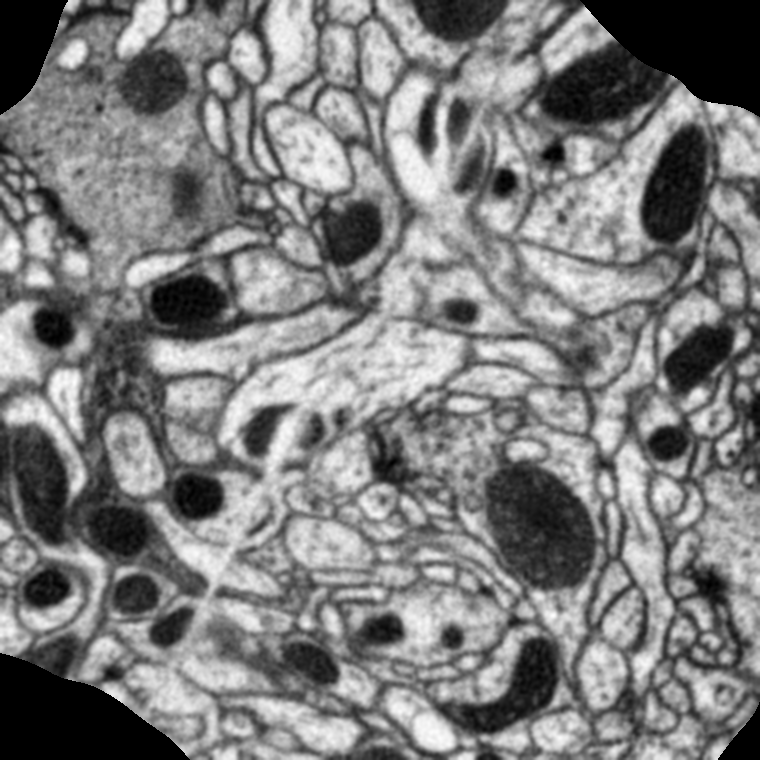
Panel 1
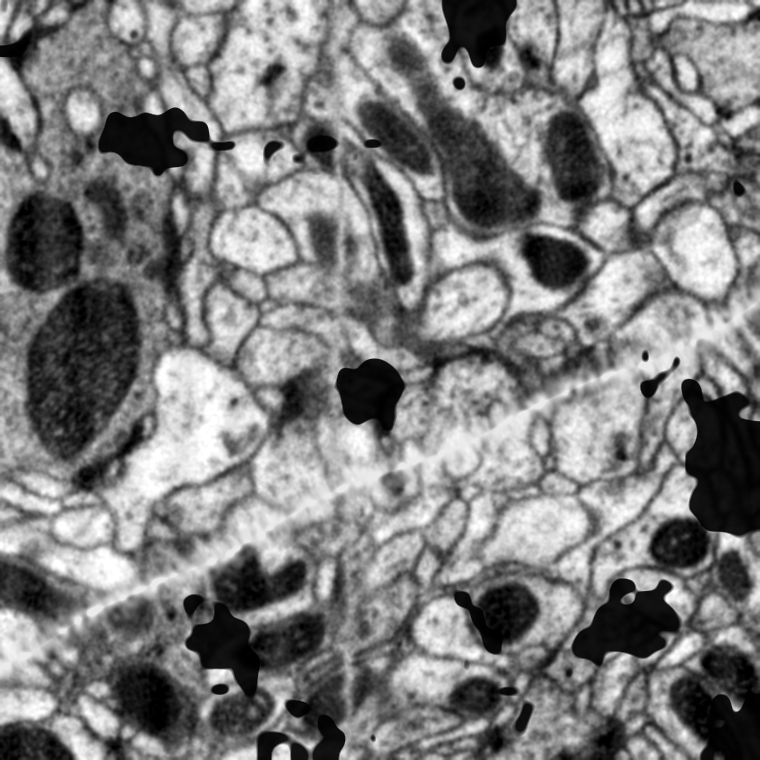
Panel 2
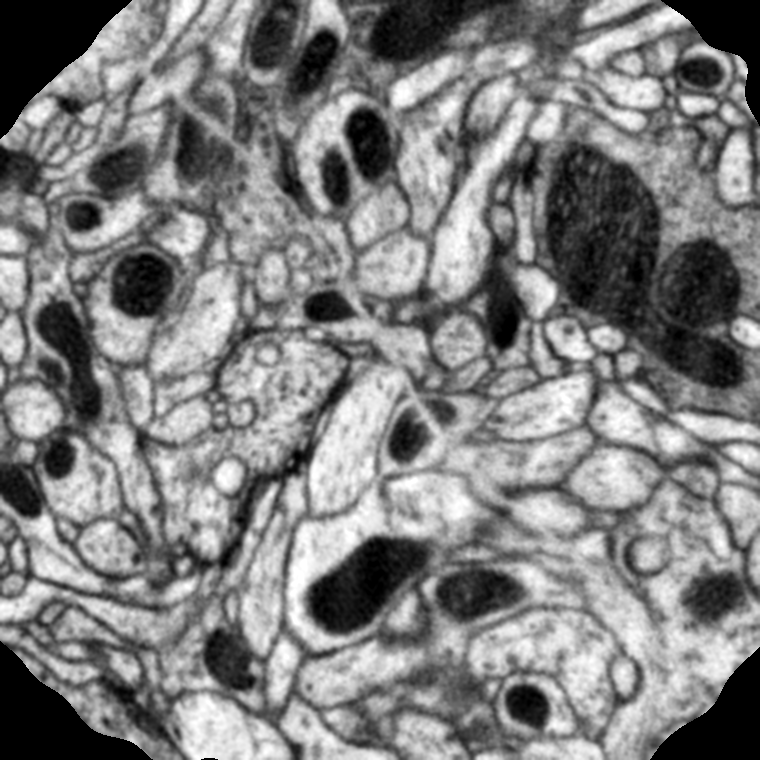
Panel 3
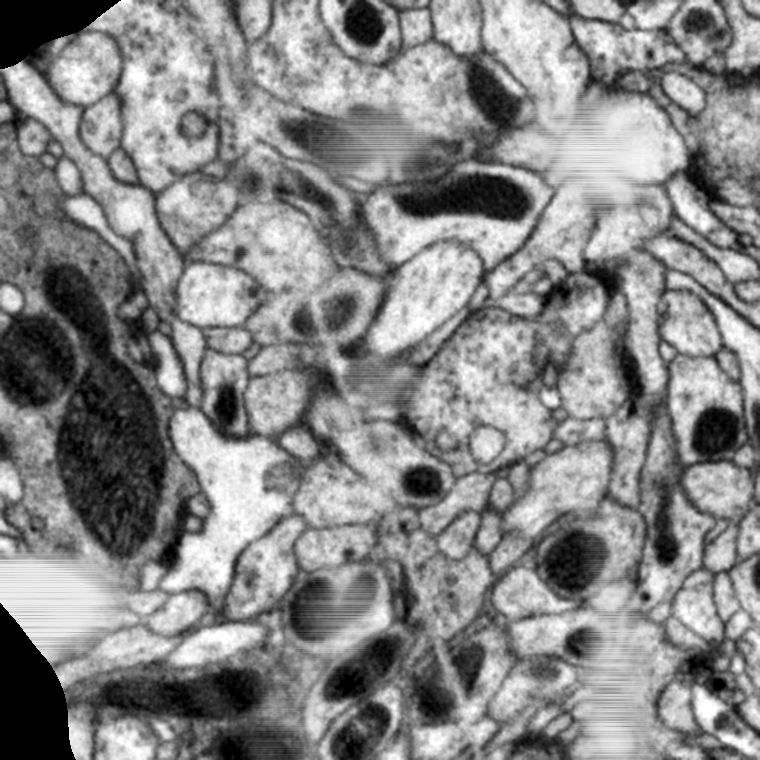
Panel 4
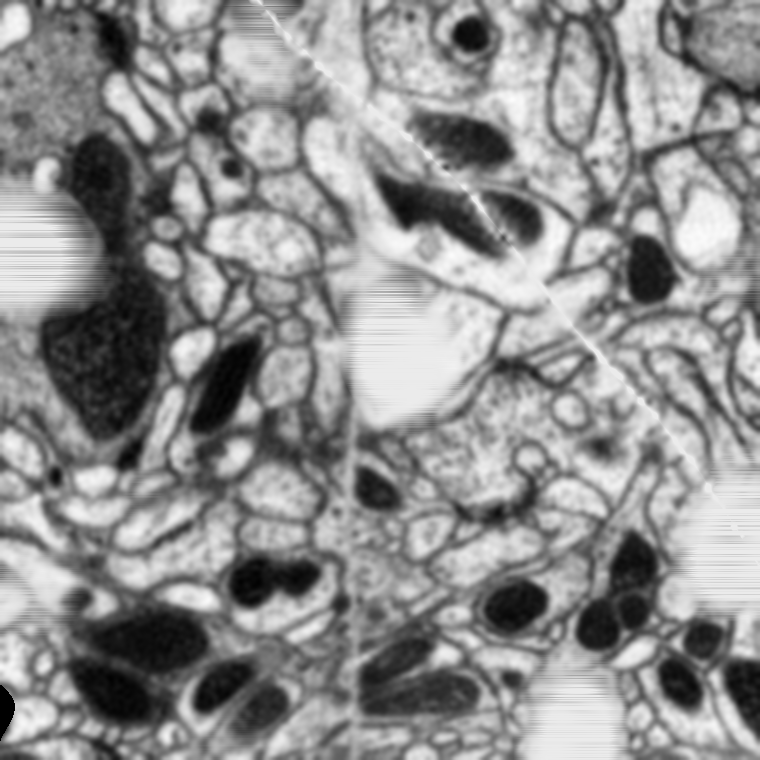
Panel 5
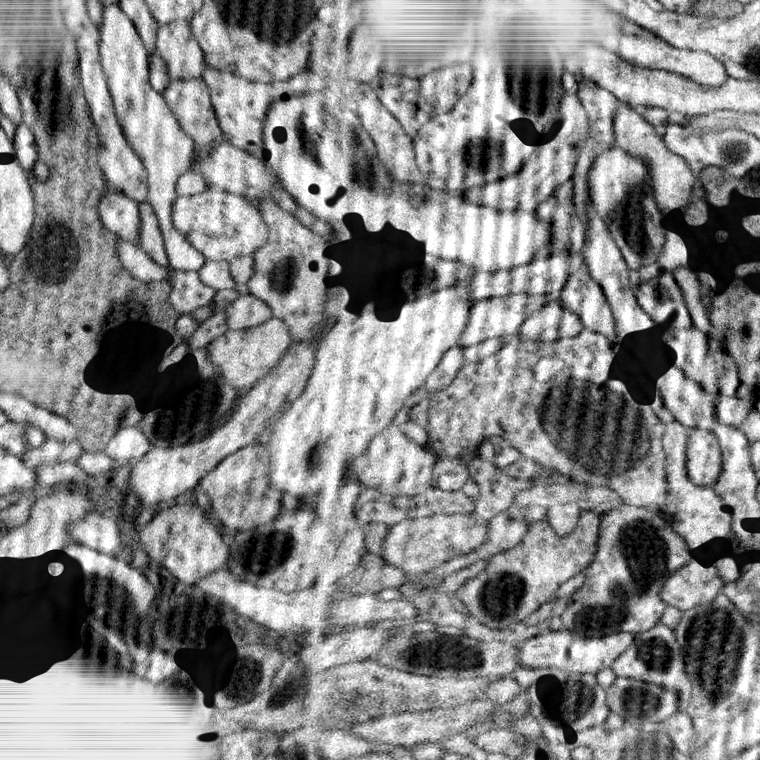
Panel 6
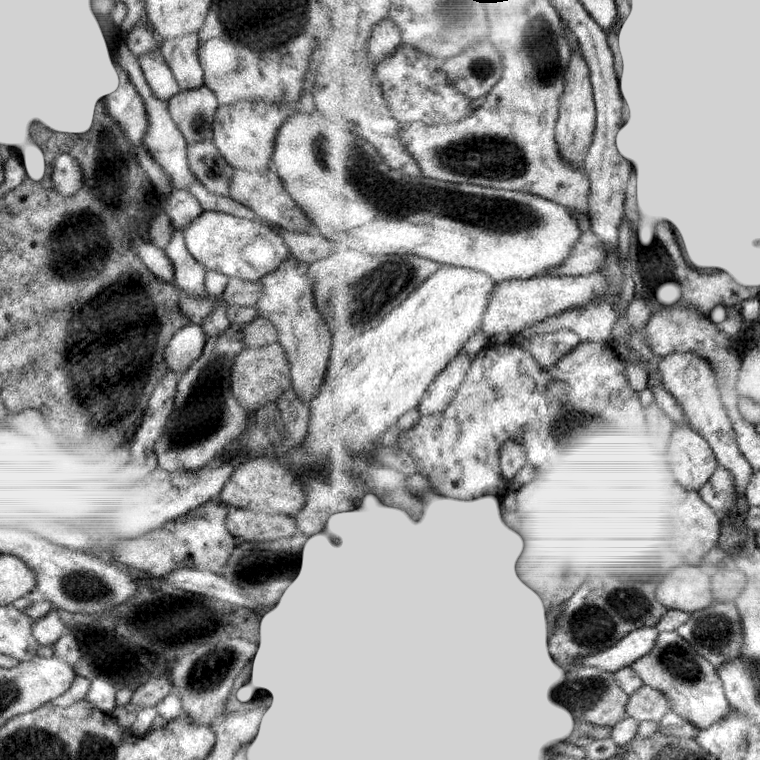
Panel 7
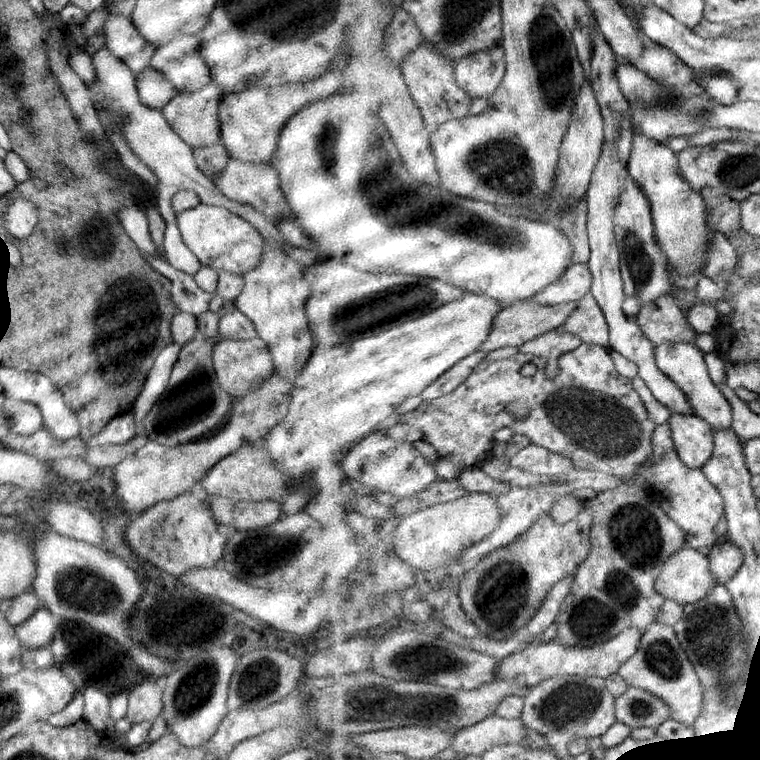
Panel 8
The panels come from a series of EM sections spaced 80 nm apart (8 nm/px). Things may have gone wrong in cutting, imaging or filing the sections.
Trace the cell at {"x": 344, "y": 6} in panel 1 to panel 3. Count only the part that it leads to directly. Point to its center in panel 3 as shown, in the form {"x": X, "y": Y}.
{"x": 744, "y": 509}

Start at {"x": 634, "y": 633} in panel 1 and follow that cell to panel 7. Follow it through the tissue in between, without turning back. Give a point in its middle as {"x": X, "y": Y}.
{"x": 690, "y": 458}

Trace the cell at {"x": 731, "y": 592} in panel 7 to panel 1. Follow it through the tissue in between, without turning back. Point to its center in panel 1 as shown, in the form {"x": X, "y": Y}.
{"x": 616, "y": 727}

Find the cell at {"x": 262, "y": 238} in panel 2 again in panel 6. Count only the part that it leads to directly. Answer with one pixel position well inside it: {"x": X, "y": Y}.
{"x": 221, "y": 226}

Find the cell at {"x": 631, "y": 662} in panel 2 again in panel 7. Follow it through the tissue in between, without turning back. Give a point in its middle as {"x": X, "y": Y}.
{"x": 588, "y": 693}

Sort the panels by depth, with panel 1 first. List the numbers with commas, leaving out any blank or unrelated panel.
1, 6, 8, 7, 5, 3, 4, 2

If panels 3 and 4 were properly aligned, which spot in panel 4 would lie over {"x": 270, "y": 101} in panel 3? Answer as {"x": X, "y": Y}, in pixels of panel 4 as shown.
{"x": 393, "y": 668}

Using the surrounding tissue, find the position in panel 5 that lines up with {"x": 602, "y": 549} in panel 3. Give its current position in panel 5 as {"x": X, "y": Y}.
{"x": 329, "y": 101}

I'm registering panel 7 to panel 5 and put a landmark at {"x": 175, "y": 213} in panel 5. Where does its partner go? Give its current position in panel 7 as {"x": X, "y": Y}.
{"x": 175, "y": 219}

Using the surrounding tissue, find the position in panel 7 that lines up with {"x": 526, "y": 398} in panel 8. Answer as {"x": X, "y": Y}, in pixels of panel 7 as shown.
{"x": 522, "y": 418}

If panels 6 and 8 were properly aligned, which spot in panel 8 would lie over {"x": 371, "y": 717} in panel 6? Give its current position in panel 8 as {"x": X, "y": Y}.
{"x": 391, "y": 723}

